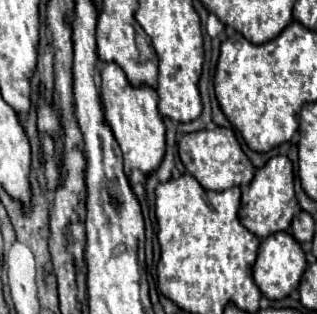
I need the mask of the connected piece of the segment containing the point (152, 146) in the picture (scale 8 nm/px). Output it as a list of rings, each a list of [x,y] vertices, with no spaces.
[[[106,63],[102,69],[100,95],[104,107],[104,123],[112,129],[124,155],[124,173],[132,175],[132,171],[138,169],[142,175],[152,175],[162,163],[166,149],[166,129],[158,111],[156,91],[150,87],[132,87],[116,63]]]

